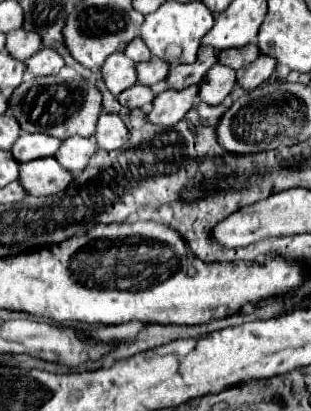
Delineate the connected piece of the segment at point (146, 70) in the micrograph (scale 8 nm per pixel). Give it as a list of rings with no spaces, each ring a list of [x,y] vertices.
[[[150,59],[144,63],[138,63],[138,83],[142,85],[154,85],[170,73],[170,63],[162,63],[162,59]]]

